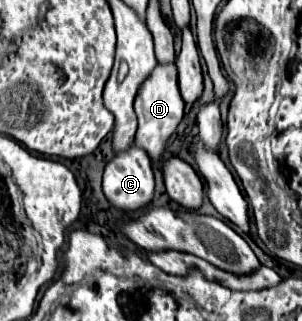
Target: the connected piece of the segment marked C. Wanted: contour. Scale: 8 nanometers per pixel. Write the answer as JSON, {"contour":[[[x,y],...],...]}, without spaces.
{"contour":[[[135,142],[107,162],[103,192],[117,210],[143,208],[155,190],[151,160]]]}

